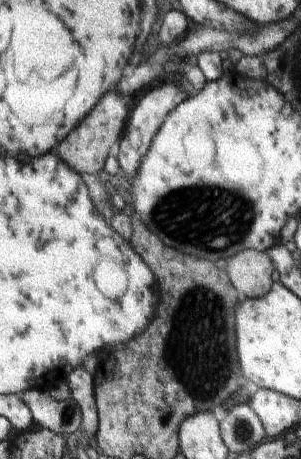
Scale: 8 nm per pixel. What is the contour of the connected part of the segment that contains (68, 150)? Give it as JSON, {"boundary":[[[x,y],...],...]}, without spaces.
{"boundary":[[[109,90],[107,94],[103,94],[87,117],[83,118],[71,130],[67,138],[56,147],[57,156],[63,158],[63,162],[67,162],[75,172],[79,172],[81,175],[101,173],[111,147],[122,137],[125,120],[129,118],[128,102],[123,96],[119,96],[119,92],[116,90]]]}

